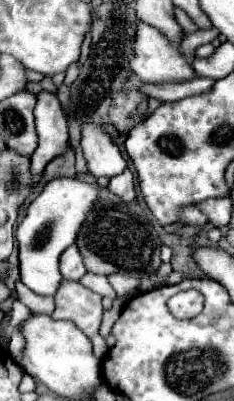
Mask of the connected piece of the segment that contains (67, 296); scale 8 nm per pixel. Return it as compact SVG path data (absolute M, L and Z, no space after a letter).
M63 280L59 284L59 290L55 294L55 320L73 320L79 330L93 342L93 352L95 356L103 358L107 352L105 338L99 336L99 326L101 326L101 296L95 294L93 290L85 288L81 282L75 280Z

